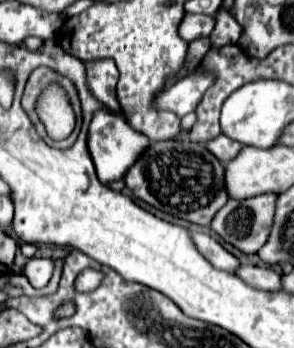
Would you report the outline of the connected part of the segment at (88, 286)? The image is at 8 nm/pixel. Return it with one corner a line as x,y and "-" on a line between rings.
86,270
78,276
78,282
76,282
76,288
78,292
90,292
94,288
100,286
100,280
102,280
102,274
100,272
94,272
94,270

